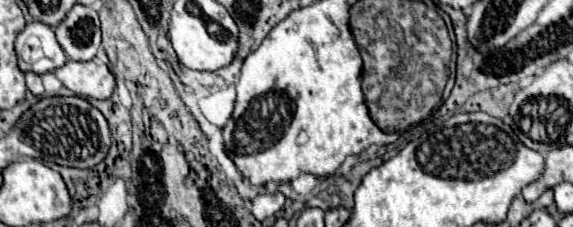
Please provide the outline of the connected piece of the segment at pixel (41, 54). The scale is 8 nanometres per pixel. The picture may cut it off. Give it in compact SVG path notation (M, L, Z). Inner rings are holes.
M32 21L18 33L16 53L22 71L36 71L40 75L66 63L66 55L58 45L52 27L42 21Z

